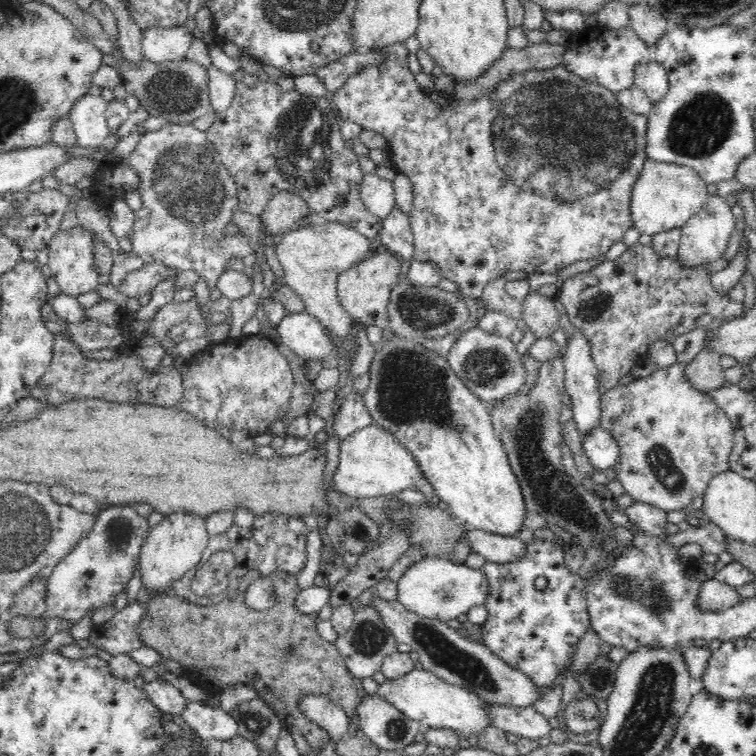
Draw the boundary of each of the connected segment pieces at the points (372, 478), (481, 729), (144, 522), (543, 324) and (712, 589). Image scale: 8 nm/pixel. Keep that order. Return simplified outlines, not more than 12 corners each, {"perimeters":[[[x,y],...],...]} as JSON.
{"perimeters":[[[375,422],[340,443],[348,497],[436,492],[413,452]],[[424,669],[379,684],[423,727],[477,737],[488,700]],[[101,508],[49,580],[50,618],[78,622],[133,578],[151,526]],[[538,292],[522,300],[523,320],[536,339],[560,328],[558,299]],[[708,580],[698,592],[698,610],[724,612],[741,602],[726,583]]]}

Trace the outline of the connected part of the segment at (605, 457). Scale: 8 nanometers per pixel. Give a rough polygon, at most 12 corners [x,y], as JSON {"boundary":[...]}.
{"boundary":[[600,426],[582,434],[582,451],[597,470],[619,459],[614,436]]}

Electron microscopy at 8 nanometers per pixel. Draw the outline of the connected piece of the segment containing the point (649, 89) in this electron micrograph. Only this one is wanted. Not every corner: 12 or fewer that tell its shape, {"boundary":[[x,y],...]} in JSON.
{"boundary":[[652,62],[635,70],[634,86],[654,103],[670,88],[667,70]]}

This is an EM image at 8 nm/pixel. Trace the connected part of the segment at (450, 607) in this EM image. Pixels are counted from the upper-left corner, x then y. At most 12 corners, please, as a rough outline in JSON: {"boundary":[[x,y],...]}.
{"boundary":[[424,557],[397,582],[416,614],[454,624],[493,594],[480,569]]}

